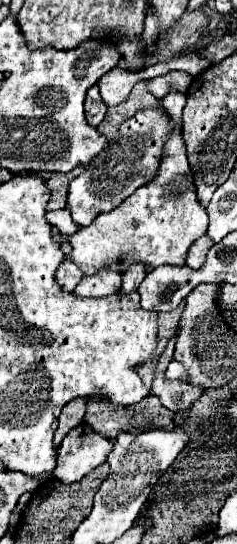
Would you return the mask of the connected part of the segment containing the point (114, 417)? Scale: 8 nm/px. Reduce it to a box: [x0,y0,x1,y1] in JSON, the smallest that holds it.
[84,394,174,440]

